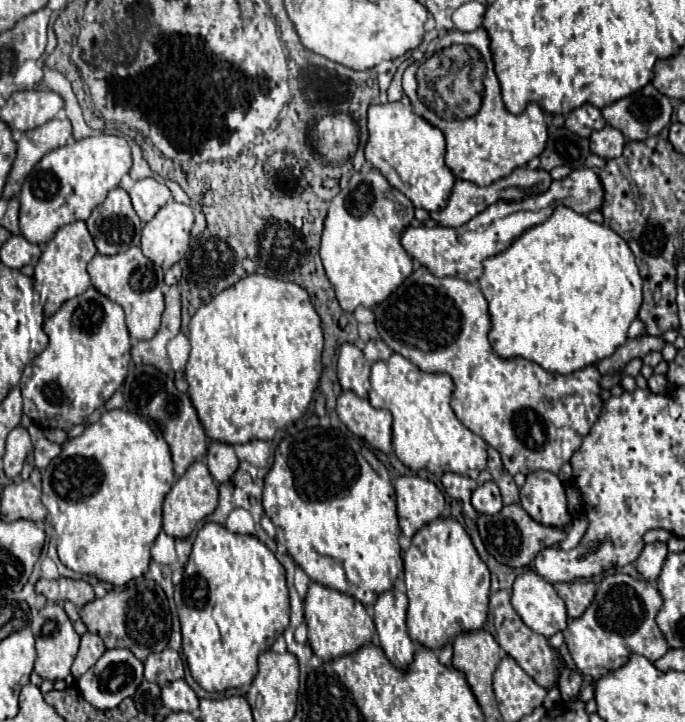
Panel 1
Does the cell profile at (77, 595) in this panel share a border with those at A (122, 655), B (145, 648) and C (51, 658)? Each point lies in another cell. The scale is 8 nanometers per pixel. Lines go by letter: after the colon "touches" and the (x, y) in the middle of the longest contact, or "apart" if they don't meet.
A: apart
B: touches (87, 603)
C: touches (55, 602)

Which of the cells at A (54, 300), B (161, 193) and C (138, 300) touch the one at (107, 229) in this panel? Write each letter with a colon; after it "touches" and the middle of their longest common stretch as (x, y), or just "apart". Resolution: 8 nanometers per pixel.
A: touches (91, 236)
B: touches (132, 205)
C: touches (117, 253)

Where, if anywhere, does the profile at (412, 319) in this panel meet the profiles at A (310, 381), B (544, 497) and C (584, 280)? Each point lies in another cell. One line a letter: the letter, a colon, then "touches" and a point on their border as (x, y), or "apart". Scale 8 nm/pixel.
A: apart
B: touches (542, 469)
C: touches (519, 356)

